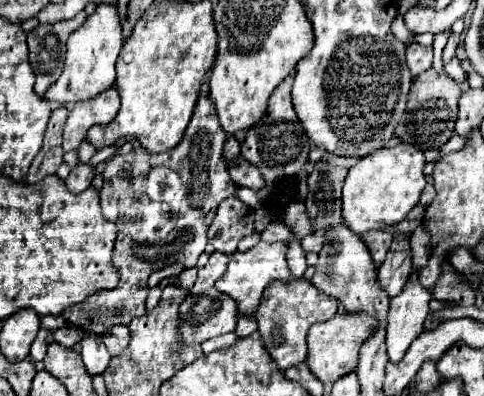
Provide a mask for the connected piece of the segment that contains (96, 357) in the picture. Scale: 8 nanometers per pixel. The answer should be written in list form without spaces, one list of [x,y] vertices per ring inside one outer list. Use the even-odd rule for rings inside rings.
[[[84,334],[80,344],[82,344],[82,360],[84,360],[86,370],[90,374],[102,374],[108,368],[108,362],[112,358],[102,342],[102,336]]]

